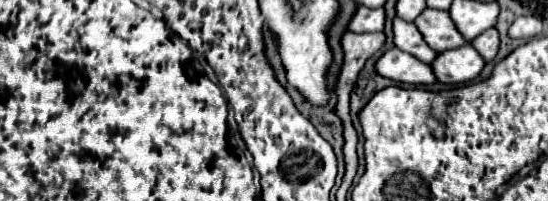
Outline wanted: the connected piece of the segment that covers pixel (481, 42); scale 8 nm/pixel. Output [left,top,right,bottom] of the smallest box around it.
[472,27,500,61]

